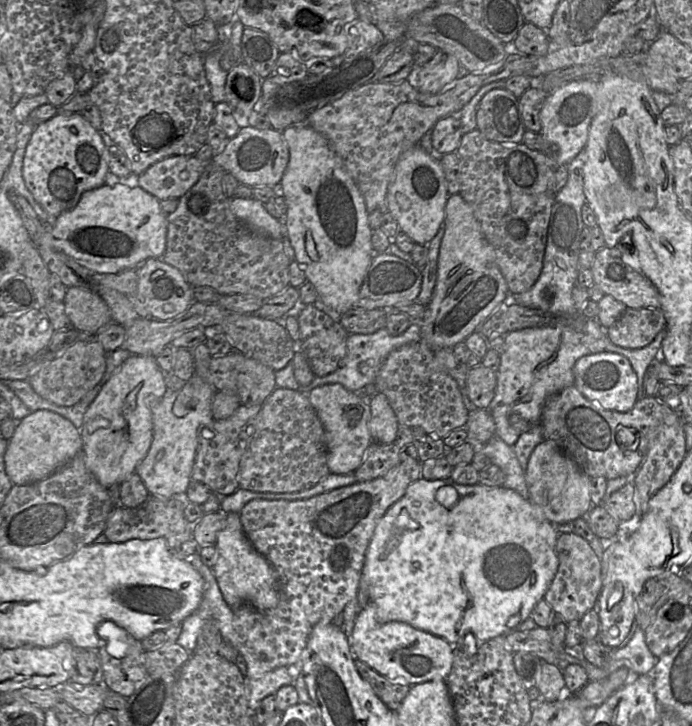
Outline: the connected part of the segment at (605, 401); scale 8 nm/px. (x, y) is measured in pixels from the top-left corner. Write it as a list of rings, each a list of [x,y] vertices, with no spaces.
[[[601,352],[578,359],[573,367],[574,385],[589,400],[606,410],[628,412],[638,400],[638,379],[629,360],[620,354]]]

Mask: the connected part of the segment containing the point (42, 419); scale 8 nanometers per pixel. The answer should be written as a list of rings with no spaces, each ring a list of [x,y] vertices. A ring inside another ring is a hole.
[[[37,410],[18,421],[5,452],[5,472],[13,485],[38,482],[70,462],[82,450],[80,430],[63,416]]]

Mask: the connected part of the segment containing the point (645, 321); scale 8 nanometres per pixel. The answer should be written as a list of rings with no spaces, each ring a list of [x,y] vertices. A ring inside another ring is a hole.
[[[628,308],[607,328],[609,340],[622,348],[637,349],[649,345],[665,330],[666,319],[660,308]]]

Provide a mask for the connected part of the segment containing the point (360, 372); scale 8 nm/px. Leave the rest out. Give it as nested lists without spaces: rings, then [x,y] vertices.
[[[412,323],[399,336],[390,335],[386,327],[371,334],[349,333],[346,341],[346,354],[341,359],[335,371],[321,377],[315,376],[309,385],[301,386],[295,379],[293,363],[291,360],[283,369],[275,371],[276,386],[306,393],[307,395],[313,388],[333,383],[341,384],[347,390],[352,392],[361,390],[365,385],[375,383],[381,365],[393,350],[402,345],[418,342],[420,340],[421,328],[417,323]]]

